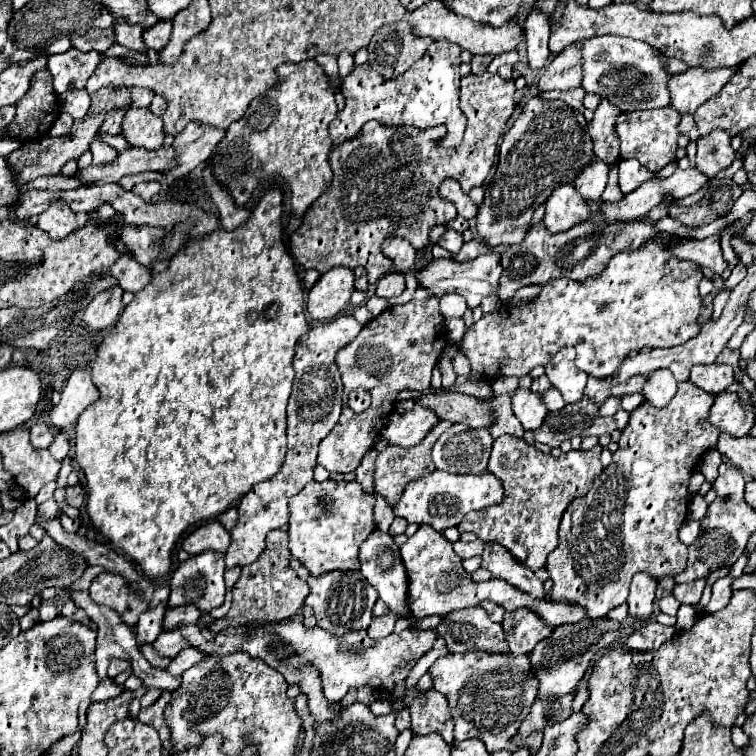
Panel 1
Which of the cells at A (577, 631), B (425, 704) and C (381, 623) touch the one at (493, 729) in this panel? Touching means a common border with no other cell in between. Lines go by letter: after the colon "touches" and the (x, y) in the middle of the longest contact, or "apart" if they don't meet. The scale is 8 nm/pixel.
A: touches (533, 677)
B: touches (449, 711)
C: apart

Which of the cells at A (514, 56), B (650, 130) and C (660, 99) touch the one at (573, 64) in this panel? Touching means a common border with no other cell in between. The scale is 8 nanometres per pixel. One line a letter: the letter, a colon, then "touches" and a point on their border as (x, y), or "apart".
A: apart
B: apart
C: touches (581, 64)

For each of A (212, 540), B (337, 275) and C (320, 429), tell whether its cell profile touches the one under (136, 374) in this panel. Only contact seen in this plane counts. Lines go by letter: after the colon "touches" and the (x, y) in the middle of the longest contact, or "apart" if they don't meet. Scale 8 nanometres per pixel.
A: touches (194, 527)
B: touches (304, 303)
C: touches (286, 418)

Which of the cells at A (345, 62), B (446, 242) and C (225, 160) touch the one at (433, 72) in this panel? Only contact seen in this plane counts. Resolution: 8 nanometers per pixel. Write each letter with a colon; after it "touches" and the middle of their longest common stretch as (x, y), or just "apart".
A: touches (349, 73)
B: apart
C: touches (328, 127)

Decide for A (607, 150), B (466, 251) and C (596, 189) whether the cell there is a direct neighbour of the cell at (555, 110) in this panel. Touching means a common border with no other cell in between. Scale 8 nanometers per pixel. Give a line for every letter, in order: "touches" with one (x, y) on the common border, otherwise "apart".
A: touches (592, 140)
B: touches (486, 243)
C: touches (583, 170)

